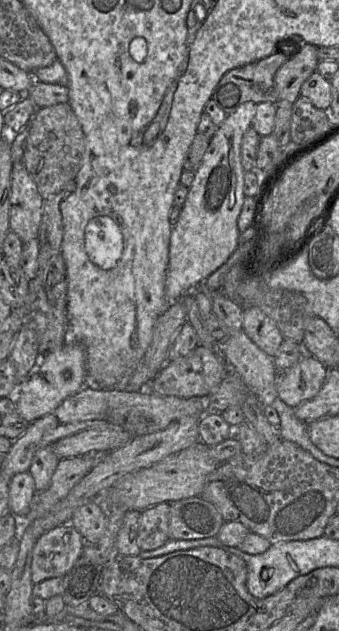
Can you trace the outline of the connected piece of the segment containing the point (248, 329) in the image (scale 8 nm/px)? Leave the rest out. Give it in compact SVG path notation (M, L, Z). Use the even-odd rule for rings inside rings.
M257 307L244 309L242 317L244 333L262 351L274 357L285 340L276 323Z

